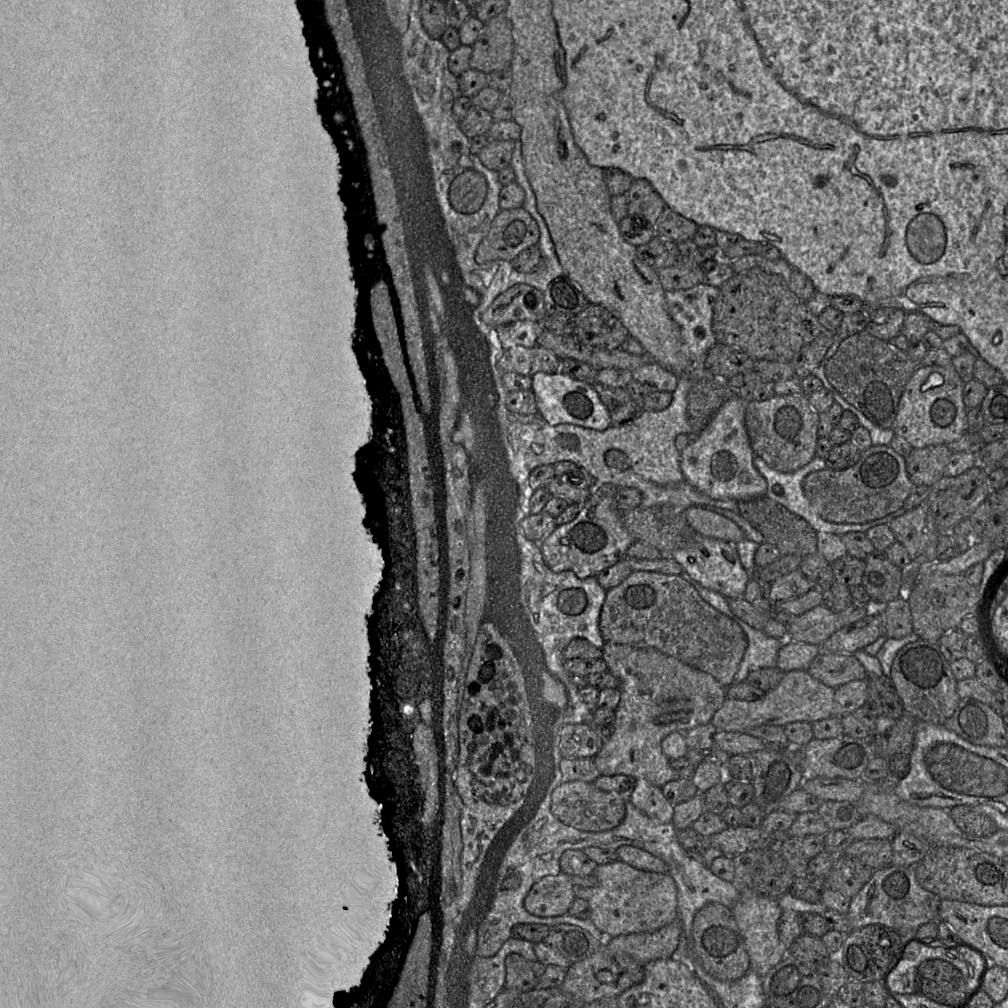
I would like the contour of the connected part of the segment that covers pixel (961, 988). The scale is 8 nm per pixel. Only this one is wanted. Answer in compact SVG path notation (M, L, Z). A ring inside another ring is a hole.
M928 959L915 974L916 992L943 1005L953 1005L966 994L964 977L957 967L943 959Z

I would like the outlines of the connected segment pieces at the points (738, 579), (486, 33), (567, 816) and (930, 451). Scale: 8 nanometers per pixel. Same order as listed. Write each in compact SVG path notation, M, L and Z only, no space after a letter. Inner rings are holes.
M693 534L692 540L694 538L697 541L696 544L689 546L689 542L685 541L687 547L675 549L671 552L670 558L680 564L690 578L702 587L718 592L726 599L744 597L751 574L740 562L736 543Z
M503 12L484 22L472 45L469 66L486 74L510 68L513 53L512 24Z
M562 781L552 794L552 813L565 825L586 832L603 832L617 827L625 818L626 801L602 791L593 782Z
M947 445L913 448L905 458L906 469L914 485L932 486L944 477L952 451Z

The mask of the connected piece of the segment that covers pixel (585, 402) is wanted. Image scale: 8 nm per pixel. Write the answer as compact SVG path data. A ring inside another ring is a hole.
M538 372L531 379L531 391L535 397L537 413L548 424L554 426L568 423L598 431L603 431L611 425L609 412L591 385L572 379L561 372Z

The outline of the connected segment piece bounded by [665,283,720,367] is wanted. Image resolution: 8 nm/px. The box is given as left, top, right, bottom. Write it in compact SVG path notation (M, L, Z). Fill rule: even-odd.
M700 283L687 290L665 291L665 303L671 318L677 323L681 337L688 347L690 359L694 365L703 367L703 360L717 341L712 331L713 307L719 294L719 288Z

